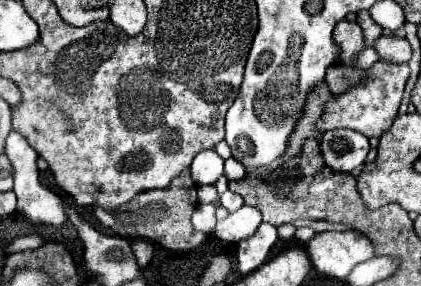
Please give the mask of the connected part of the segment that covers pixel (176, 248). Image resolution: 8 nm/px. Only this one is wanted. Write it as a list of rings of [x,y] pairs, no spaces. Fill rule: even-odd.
[[[184,170],[180,176],[176,176],[168,188],[164,190],[150,190],[142,192],[142,196],[136,196],[134,200],[122,204],[122,208],[116,208],[114,212],[94,208],[96,218],[110,230],[114,230],[122,238],[146,238],[152,242],[162,242],[162,248],[170,252],[189,252],[201,246],[206,240],[206,234],[200,234],[192,228],[192,212],[198,206],[196,198],[196,184],[192,182],[192,176],[188,170]]]

